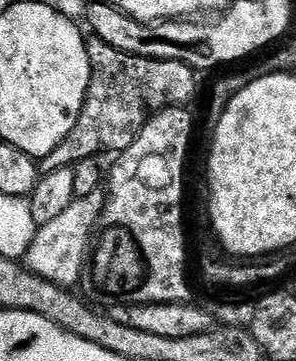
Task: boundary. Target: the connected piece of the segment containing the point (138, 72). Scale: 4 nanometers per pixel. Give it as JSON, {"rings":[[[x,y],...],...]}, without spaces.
{"rings":[[[94,36],[87,41],[87,54],[91,60],[91,82],[81,115],[67,136],[67,141],[75,144],[75,161],[98,158],[99,153],[122,153],[134,143],[150,117],[162,109],[186,106],[187,97],[195,93],[196,74],[188,71],[185,63],[134,57],[101,43]]]}

